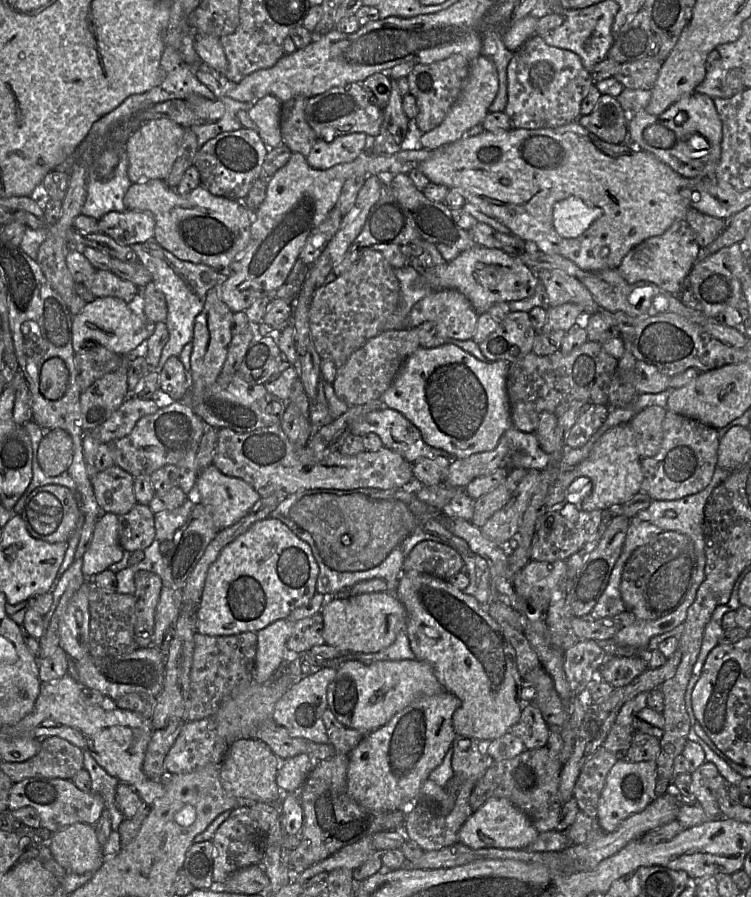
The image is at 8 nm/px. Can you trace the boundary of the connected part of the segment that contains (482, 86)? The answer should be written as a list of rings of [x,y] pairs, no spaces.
[[[482,54],[470,61],[469,74],[464,82],[461,94],[451,107],[440,125],[425,132],[420,138],[424,149],[435,150],[461,139],[466,131],[476,125],[482,125],[488,108],[492,104],[498,90],[498,78],[495,66]]]

